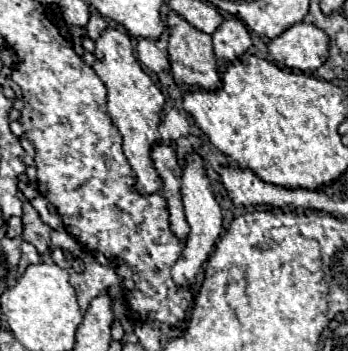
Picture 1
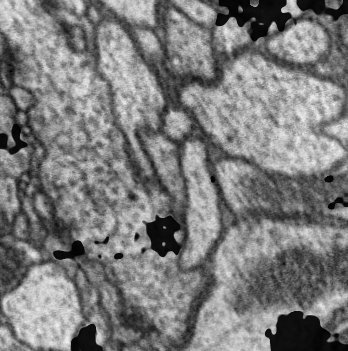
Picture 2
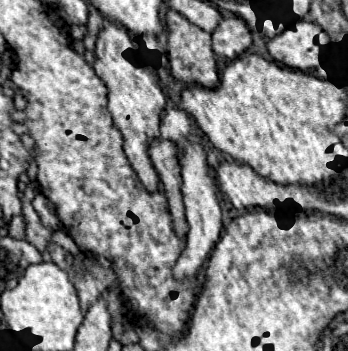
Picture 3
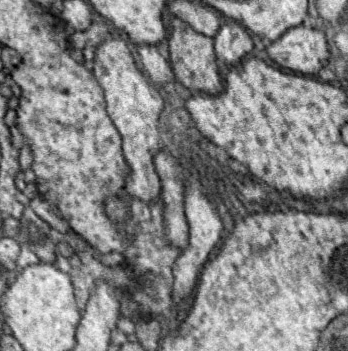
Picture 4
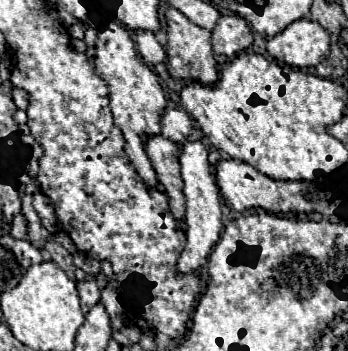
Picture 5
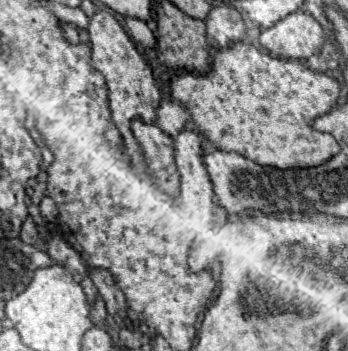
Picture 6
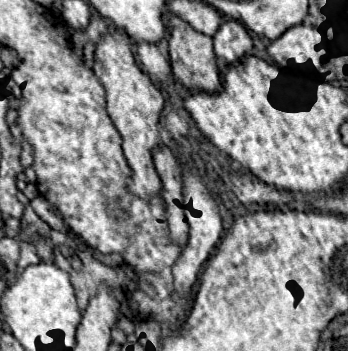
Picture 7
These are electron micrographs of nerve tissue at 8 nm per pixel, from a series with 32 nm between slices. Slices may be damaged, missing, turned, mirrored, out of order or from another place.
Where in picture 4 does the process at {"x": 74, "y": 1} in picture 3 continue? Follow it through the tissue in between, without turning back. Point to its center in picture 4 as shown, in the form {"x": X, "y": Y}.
{"x": 76, "y": 14}

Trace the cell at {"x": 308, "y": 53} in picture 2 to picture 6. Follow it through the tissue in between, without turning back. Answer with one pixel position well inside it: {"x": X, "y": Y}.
{"x": 299, "y": 36}

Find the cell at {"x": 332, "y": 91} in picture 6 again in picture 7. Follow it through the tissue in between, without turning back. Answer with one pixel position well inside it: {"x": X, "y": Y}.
{"x": 285, "y": 129}

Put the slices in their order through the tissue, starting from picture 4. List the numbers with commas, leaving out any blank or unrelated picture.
4, 7, 1, 3, 5, 2, 6

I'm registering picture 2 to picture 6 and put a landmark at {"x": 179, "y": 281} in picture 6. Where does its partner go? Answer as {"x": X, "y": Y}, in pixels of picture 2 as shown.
{"x": 173, "y": 276}

